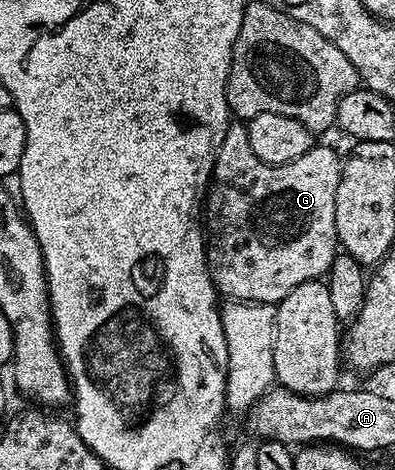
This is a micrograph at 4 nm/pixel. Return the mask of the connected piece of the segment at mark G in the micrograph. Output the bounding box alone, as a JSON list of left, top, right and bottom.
[206,123,341,305]

